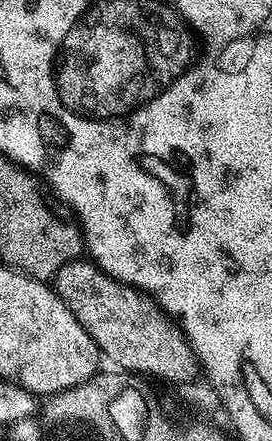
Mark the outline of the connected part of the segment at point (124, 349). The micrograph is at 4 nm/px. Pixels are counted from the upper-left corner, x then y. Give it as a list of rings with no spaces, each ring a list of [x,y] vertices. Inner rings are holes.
[[[79,260],[64,264],[60,272],[52,279],[54,291],[68,304],[68,312],[80,320],[84,332],[92,336],[92,340],[98,346],[98,353],[103,359],[115,362],[117,369],[129,372],[131,375],[147,374],[150,378],[159,378],[162,382],[171,382],[171,387],[177,388],[186,382],[192,382],[199,377],[200,367],[198,358],[194,355],[191,342],[186,339],[186,333],[178,326],[177,322],[162,311],[156,304],[156,300],[149,294],[138,290],[135,286],[116,280],[100,269],[95,262]]]

